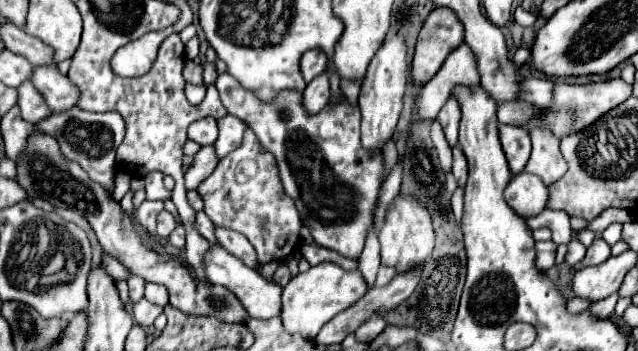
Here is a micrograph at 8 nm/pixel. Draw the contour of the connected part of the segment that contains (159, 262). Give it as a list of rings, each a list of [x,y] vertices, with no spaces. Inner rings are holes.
[[[34,125],[32,141],[28,141],[28,149],[24,149],[24,153],[16,159],[16,181],[30,199],[46,199],[54,207],[62,207],[62,209],[66,209],[66,207],[80,209],[82,215],[92,225],[102,249],[108,255],[122,261],[130,269],[132,275],[138,275],[144,281],[164,285],[170,293],[170,305],[174,305],[176,309],[180,309],[188,315],[212,315],[226,323],[246,323],[246,319],[248,319],[246,309],[240,305],[240,301],[236,297],[232,297],[232,293],[228,289],[224,289],[220,285],[212,287],[212,285],[200,283],[194,277],[194,273],[190,271],[190,267],[186,263],[178,261],[178,257],[158,255],[158,253],[148,251],[140,243],[140,237],[134,233],[130,221],[120,211],[120,205],[106,193],[106,189],[102,185],[96,185],[84,173],[84,169],[80,165],[76,165],[76,161],[68,161],[64,157],[64,153],[60,153],[58,141],[54,137],[40,133],[38,125]]]

